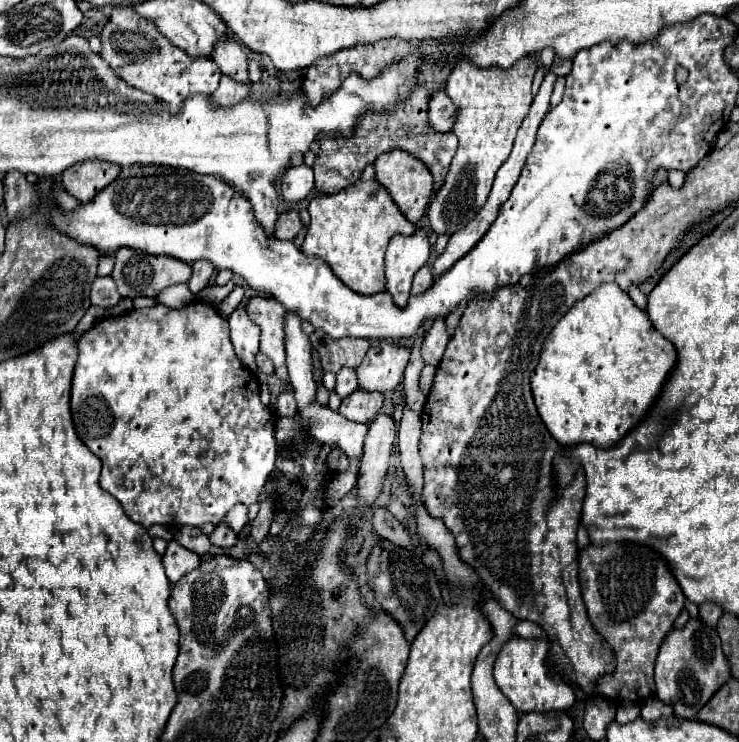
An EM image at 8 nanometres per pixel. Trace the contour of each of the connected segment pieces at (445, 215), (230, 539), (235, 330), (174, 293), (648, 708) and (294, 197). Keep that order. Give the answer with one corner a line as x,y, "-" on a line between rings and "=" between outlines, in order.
535,56
517,60
517,64
505,72
501,72
501,68
477,68
475,64
469,64
469,60
455,64
445,92
459,106
459,118
453,126
453,132
459,138
459,148
451,160
445,186
433,196
427,210
431,228
437,234
455,234
469,220
473,220
479,208
487,202
493,176
509,158
517,128
531,108
531,82
537,66
539,62
=
219,524
219,526
209,534
209,540
211,540
213,546
225,548
225,550
229,550
229,548
233,548
233,546
237,544
237,536
235,536
227,526
223,526
223,524
=
245,302
229,316
229,328
237,358
245,368
255,372
255,354
259,352
259,328
245,314
=
175,284
175,286
169,286
165,288
165,292
157,294
155,300
163,306
169,306
169,308
181,308
183,304
189,304
193,298
193,294
189,294
189,288
187,284
=
649,698
641,706
641,718
645,718
645,720
657,720
657,718
671,716
671,714
673,714
673,708
661,704
661,700
657,700
657,698
=
305,162
299,166
289,166
283,172
281,192
287,202
299,202
313,190
313,170

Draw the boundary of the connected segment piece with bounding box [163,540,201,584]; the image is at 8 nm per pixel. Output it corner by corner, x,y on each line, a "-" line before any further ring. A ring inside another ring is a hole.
171,540
169,546
167,546
167,552
163,556
163,566
165,566
165,572
167,572
167,578
171,580
171,584
175,584
177,580
181,580
181,576
185,576
187,572
191,572
193,568
197,568
201,564
201,558
183,548
179,542

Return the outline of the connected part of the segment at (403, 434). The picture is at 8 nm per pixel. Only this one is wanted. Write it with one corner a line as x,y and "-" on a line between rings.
405,406
403,418
401,418
401,424
397,430
397,448
399,448
403,474
409,480
409,486
413,488
413,496
417,496
417,500
423,502
423,498
421,498
423,464
421,464
421,456
419,456
419,436
421,436
421,414
417,414

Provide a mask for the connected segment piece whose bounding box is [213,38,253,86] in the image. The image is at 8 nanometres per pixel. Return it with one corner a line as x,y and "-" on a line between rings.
231,38
219,40
213,52
213,60
217,62
223,74
233,76
233,80
241,84
249,84
249,86
253,84
249,78
249,70
247,70
247,56
239,42
233,42

